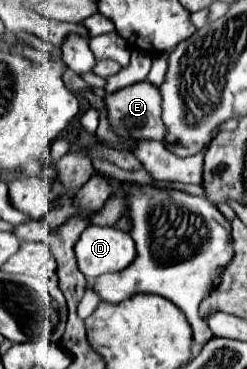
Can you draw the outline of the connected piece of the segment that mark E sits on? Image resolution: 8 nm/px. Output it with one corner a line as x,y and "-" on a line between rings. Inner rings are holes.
144,81
144,83
134,83
128,85
104,99
106,105
106,119
110,123
110,129
118,137
128,137
128,139
162,139
164,137
164,125
160,119
160,93
158,89

